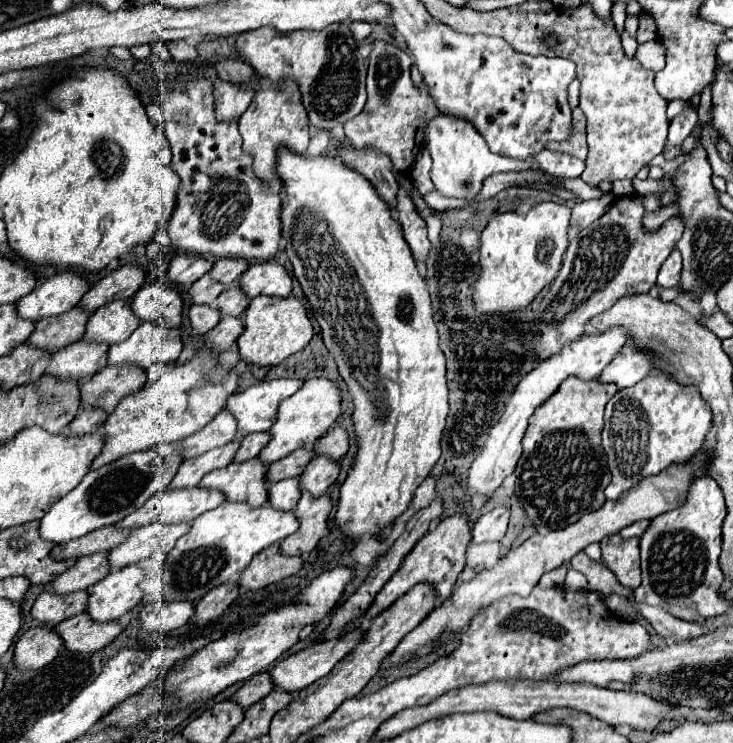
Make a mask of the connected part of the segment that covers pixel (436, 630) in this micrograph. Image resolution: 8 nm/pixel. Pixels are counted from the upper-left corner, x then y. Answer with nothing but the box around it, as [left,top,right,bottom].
[389,465,695,667]

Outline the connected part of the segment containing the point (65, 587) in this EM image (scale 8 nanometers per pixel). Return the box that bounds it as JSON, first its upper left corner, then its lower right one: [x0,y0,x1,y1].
[47,551,111,595]

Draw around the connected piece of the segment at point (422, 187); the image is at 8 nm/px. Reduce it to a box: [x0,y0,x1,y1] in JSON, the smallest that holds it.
[411,149,435,197]

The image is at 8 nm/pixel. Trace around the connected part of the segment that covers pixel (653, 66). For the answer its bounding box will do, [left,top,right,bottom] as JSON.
[635,39,665,71]

